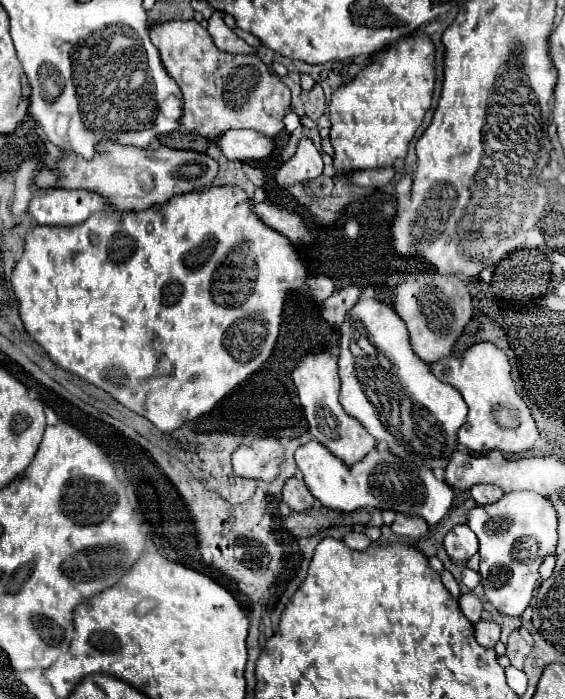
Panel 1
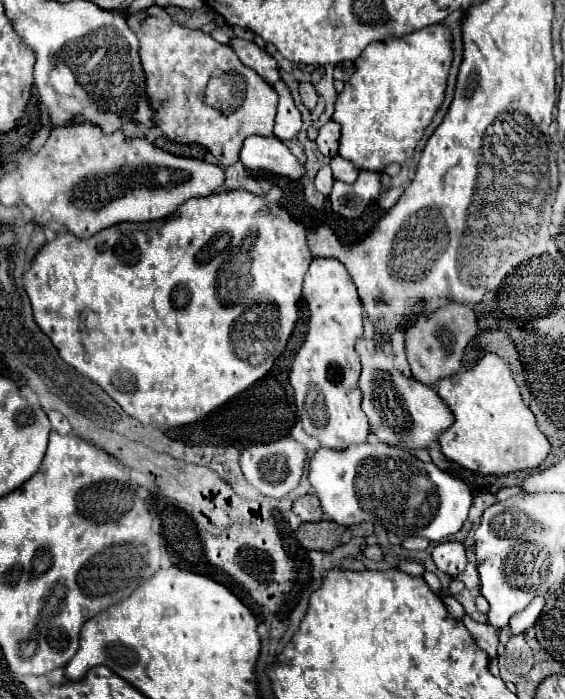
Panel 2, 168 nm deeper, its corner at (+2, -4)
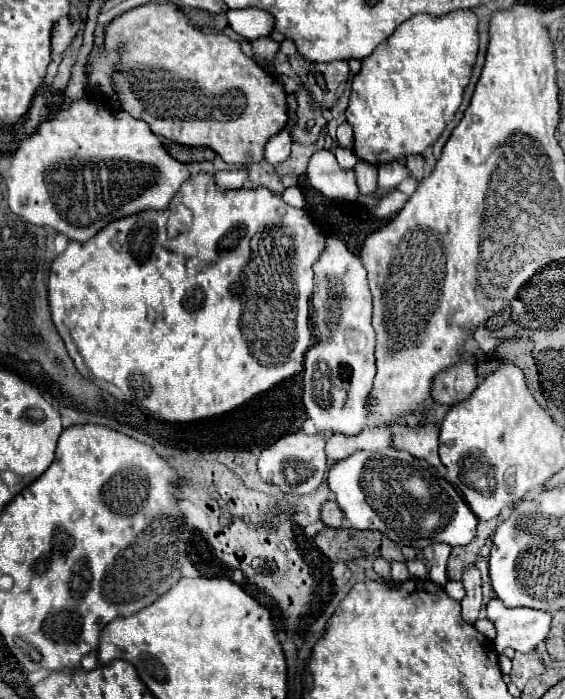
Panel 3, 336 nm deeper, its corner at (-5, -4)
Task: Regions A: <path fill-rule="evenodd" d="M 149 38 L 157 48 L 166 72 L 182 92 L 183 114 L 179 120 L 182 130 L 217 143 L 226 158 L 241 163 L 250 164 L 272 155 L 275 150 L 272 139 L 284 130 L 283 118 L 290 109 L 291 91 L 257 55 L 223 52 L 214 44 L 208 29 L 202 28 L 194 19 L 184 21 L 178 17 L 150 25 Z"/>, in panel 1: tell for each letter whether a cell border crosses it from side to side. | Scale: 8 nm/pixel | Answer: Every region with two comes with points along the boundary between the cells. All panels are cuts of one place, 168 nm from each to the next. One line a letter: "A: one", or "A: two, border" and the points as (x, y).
A: two, border (273, 138), (255, 129), (233, 128), (228, 129), (217, 142)

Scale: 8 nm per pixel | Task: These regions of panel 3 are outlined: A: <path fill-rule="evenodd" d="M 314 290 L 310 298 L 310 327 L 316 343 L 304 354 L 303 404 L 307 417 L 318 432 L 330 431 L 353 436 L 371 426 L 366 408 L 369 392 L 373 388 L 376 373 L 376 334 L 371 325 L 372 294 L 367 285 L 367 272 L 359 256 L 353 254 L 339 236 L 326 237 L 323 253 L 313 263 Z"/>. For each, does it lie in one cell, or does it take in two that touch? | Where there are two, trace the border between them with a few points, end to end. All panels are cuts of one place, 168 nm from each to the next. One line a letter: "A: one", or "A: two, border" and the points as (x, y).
A: one

